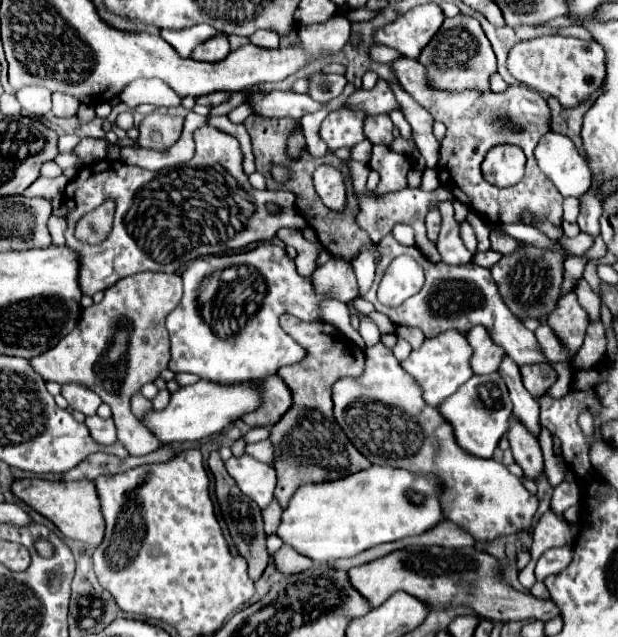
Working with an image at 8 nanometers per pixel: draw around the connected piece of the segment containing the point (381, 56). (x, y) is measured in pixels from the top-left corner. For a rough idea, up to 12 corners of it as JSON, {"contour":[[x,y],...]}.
{"contour":[[373,45],[369,57],[375,63],[389,63],[399,57],[393,49]]}

